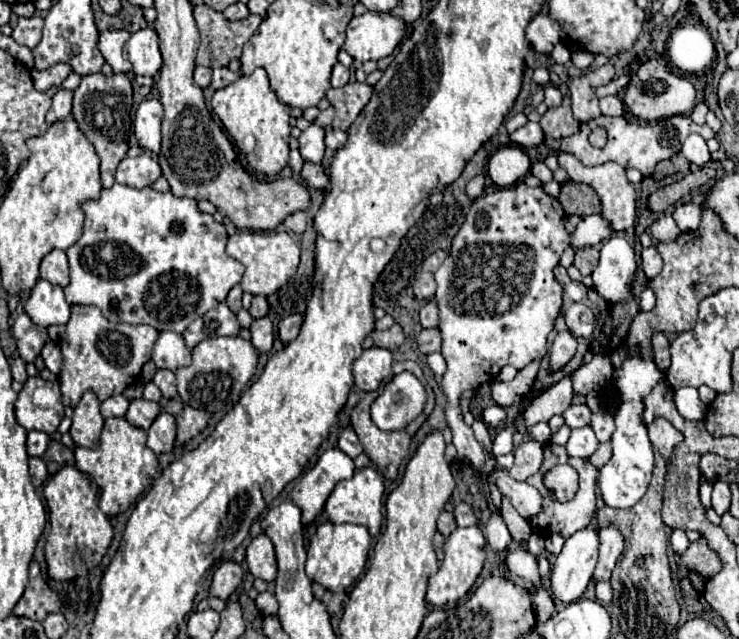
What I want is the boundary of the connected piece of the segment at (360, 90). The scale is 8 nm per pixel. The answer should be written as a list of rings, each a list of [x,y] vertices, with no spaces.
[[[347,83],[339,89],[329,89],[327,99],[335,107],[335,119],[333,127],[347,131],[349,125],[357,119],[357,115],[363,111],[363,107],[369,103],[373,95],[373,89],[367,83]]]

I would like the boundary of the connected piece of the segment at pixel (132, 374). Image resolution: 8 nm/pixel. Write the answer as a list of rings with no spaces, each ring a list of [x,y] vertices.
[[[71,305],[71,319],[59,343],[63,355],[63,369],[59,373],[63,405],[75,407],[81,395],[89,389],[99,397],[99,401],[105,401],[107,397],[123,393],[129,385],[137,383],[143,365],[151,361],[153,343],[157,337],[159,331],[151,325],[111,323],[97,307]]]

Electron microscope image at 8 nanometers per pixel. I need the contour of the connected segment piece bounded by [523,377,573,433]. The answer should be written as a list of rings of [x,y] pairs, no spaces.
[[[571,377],[561,379],[557,385],[545,389],[539,397],[531,401],[531,405],[523,413],[525,429],[527,433],[531,427],[539,421],[549,421],[553,415],[563,413],[573,401],[573,387],[571,387]]]

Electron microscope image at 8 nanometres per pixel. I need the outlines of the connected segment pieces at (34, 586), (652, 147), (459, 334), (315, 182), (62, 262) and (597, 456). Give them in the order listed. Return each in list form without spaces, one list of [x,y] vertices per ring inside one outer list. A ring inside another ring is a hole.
[[[31,561],[31,577],[29,585],[25,589],[25,595],[21,597],[12,610],[12,614],[18,617],[29,617],[35,621],[43,621],[49,613],[61,611],[61,601],[57,593],[47,585],[47,581],[41,575],[39,563]]]
[[[673,115],[673,117],[661,119],[657,123],[647,123],[647,125],[627,121],[625,117],[599,117],[599,119],[593,119],[593,121],[581,123],[581,129],[577,133],[561,139],[561,151],[575,155],[583,165],[589,165],[589,167],[603,165],[607,161],[615,161],[623,167],[635,167],[637,171],[643,173],[643,177],[651,177],[657,163],[661,163],[661,161],[669,159],[671,155],[675,155],[681,149],[687,135],[691,135],[691,133],[699,133],[703,139],[715,137],[715,133],[707,125],[697,125],[685,115]],[[595,127],[605,127],[607,133],[609,133],[609,141],[603,149],[595,149],[587,141]]]
[[[517,183],[485,193],[473,201],[465,223],[453,237],[449,257],[435,271],[435,303],[439,307],[439,329],[443,333],[441,355],[447,361],[441,385],[447,397],[445,419],[453,431],[453,445],[461,459],[467,459],[481,473],[495,475],[501,493],[511,499],[511,505],[523,519],[533,519],[545,511],[543,497],[535,487],[513,481],[507,471],[497,471],[495,459],[485,453],[473,429],[463,421],[461,395],[467,389],[477,389],[493,381],[505,365],[523,369],[531,361],[543,359],[547,353],[547,337],[563,305],[563,287],[553,277],[561,253],[567,245],[593,247],[611,235],[613,227],[603,215],[581,217],[575,233],[569,235],[565,231],[565,211],[559,201],[541,187]],[[453,303],[487,303],[487,311],[485,317],[457,315],[451,307]]]
[[[305,161],[303,165],[303,171],[301,171],[301,177],[309,183],[309,187],[315,187],[315,189],[329,189],[327,183],[329,183],[329,177],[323,169],[321,163],[309,163]]]
[[[51,251],[49,255],[43,257],[41,261],[41,279],[67,287],[69,285],[69,265],[67,265],[67,255],[65,251]]]
[[[601,443],[599,449],[589,457],[589,461],[591,461],[597,469],[601,469],[601,467],[609,461],[609,455],[611,455],[611,443]]]

